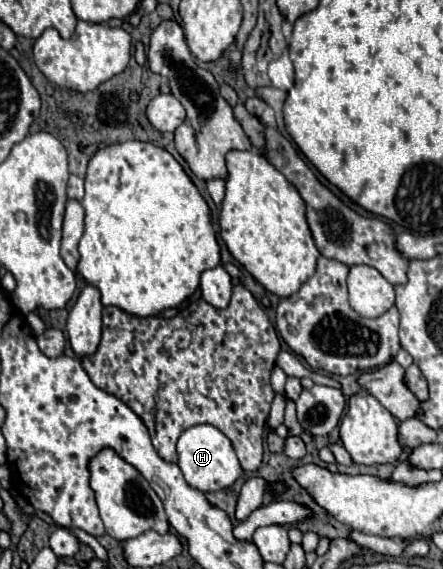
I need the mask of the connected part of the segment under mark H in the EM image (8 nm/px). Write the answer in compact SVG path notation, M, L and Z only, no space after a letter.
M194 425L186 429L180 435L176 449L178 449L178 467L182 469L186 483L202 493L226 489L242 475L242 467L238 463L230 439L212 425Z

